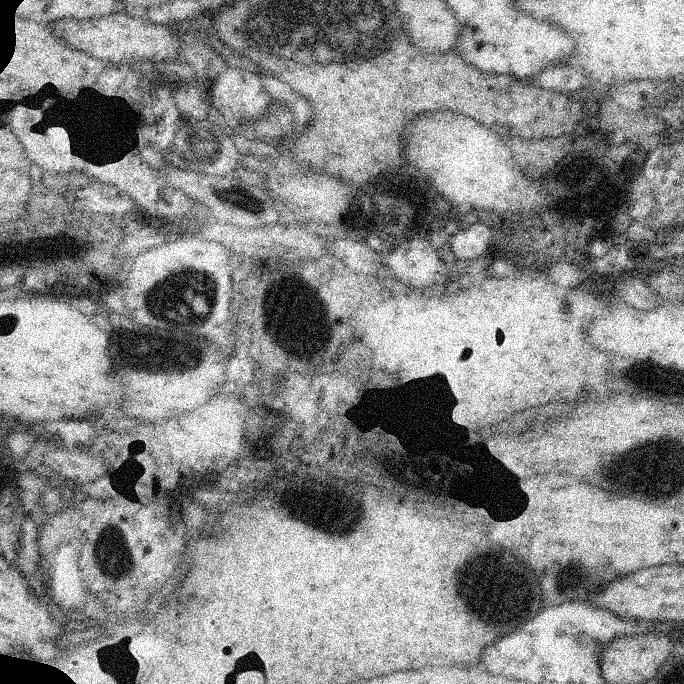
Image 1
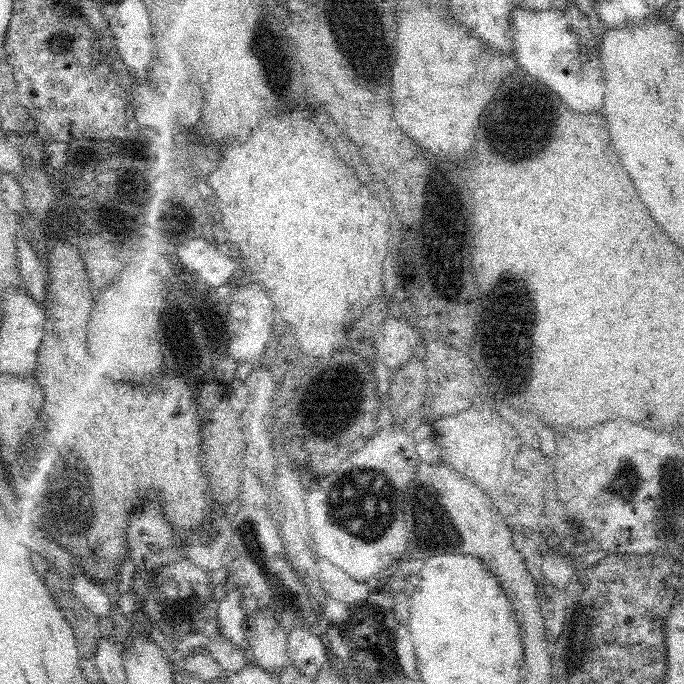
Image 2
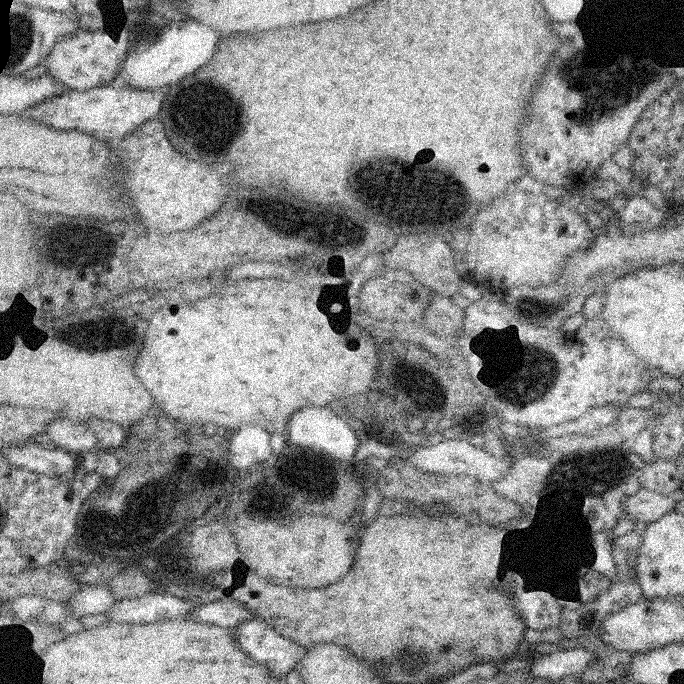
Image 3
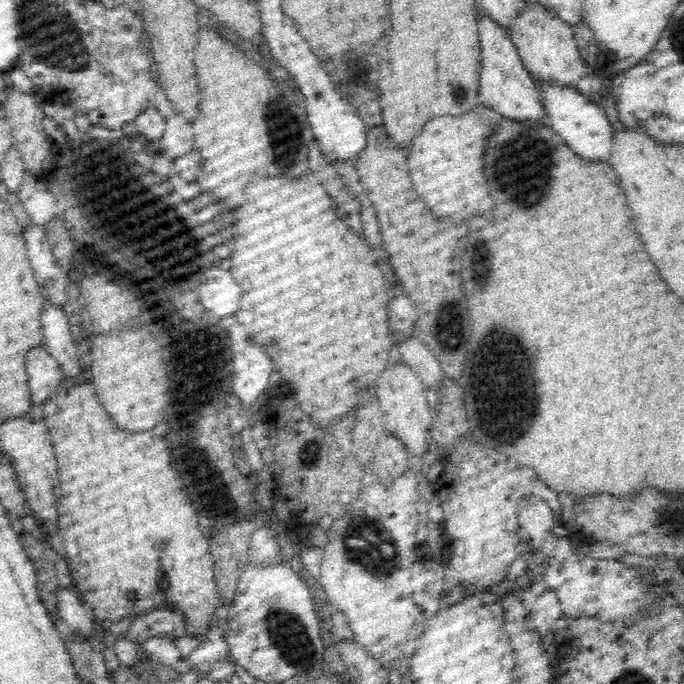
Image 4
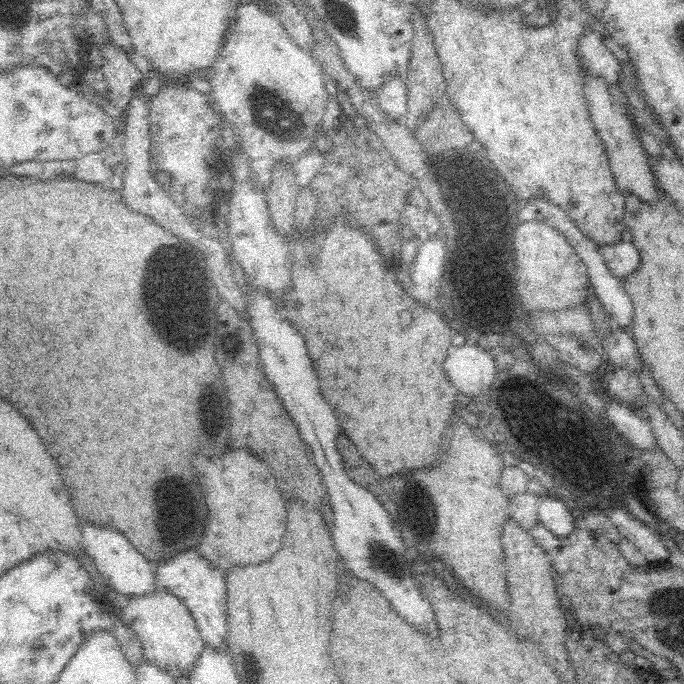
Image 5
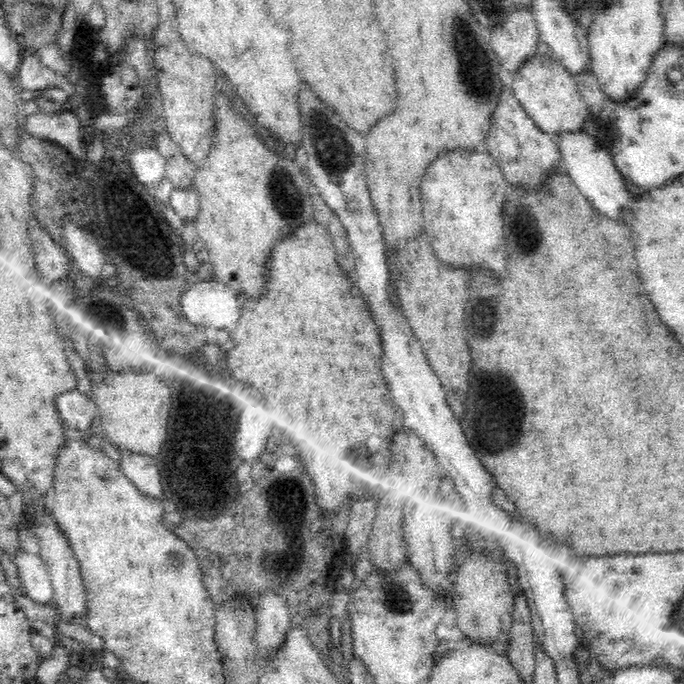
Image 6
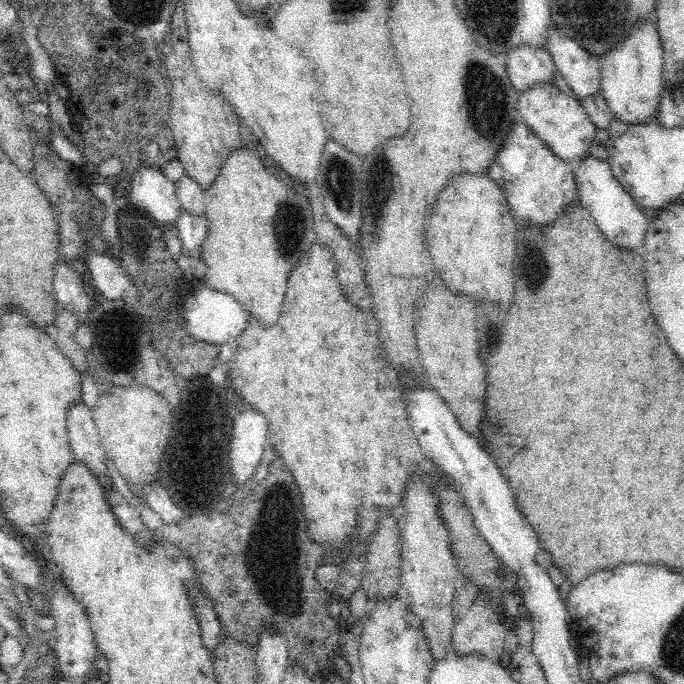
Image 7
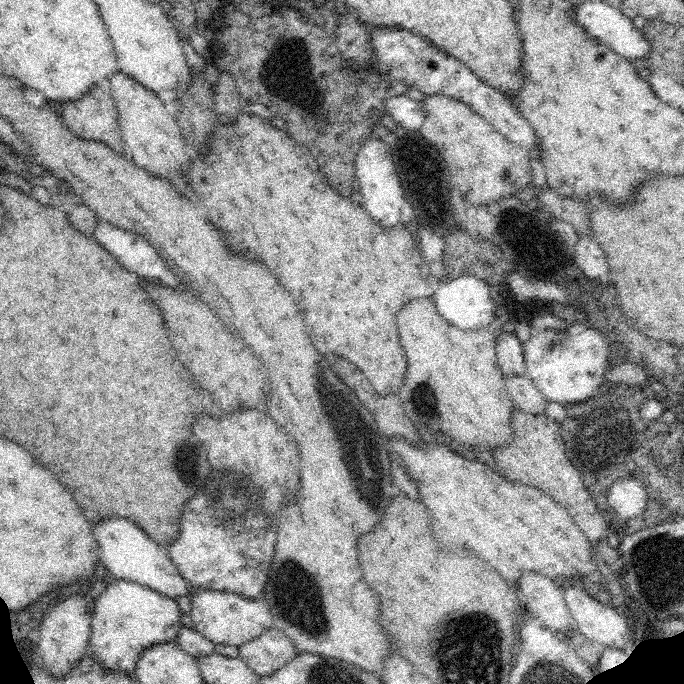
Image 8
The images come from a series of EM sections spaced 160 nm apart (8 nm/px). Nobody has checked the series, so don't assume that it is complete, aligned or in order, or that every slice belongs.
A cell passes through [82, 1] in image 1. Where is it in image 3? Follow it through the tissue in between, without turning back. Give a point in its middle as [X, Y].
[556, 665]

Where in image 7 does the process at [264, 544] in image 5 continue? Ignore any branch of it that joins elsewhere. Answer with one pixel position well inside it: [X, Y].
[472, 232]

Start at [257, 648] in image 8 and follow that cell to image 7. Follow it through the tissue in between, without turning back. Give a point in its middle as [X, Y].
[526, 64]

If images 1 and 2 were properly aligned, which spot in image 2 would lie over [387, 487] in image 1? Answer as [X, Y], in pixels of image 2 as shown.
[463, 242]

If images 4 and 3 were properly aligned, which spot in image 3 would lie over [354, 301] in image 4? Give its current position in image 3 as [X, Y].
[306, 319]

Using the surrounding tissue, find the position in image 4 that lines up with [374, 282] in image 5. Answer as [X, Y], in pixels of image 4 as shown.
[303, 398]

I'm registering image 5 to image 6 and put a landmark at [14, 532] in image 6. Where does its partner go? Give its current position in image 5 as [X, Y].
[651, 118]

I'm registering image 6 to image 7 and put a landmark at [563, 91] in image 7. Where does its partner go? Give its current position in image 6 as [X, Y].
[558, 88]

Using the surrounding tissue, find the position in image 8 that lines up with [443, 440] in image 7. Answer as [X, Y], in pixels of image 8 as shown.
[210, 294]

